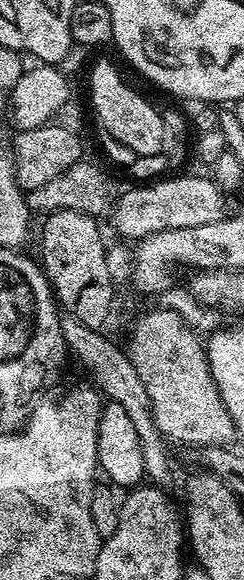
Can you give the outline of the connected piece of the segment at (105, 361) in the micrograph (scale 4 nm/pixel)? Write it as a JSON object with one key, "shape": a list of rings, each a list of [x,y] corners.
{"shape":[[[64,313],[60,317],[59,323],[63,329],[63,338],[67,342],[68,351],[74,357],[76,354],[87,365],[89,373],[99,377],[98,385],[101,387],[102,393],[108,399],[121,404],[121,408],[125,408],[125,412],[129,415],[129,420],[133,420],[133,428],[137,428],[137,440],[141,440],[141,456],[143,457],[143,472],[146,481],[150,485],[160,488],[170,487],[171,458],[167,455],[169,442],[153,420],[153,408],[149,404],[149,396],[145,392],[145,386],[141,384],[141,376],[137,376],[137,368],[133,368],[131,359],[120,347],[118,350],[106,338],[106,333],[81,324],[81,320],[77,320],[72,314]]]}

